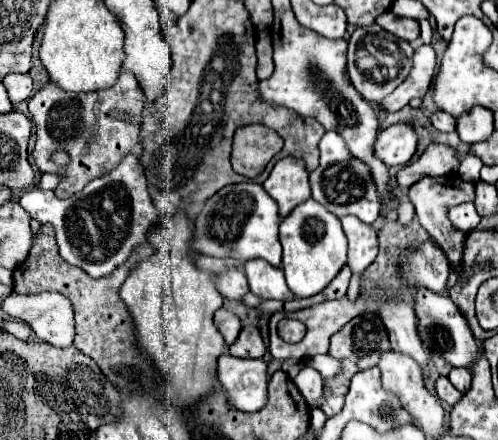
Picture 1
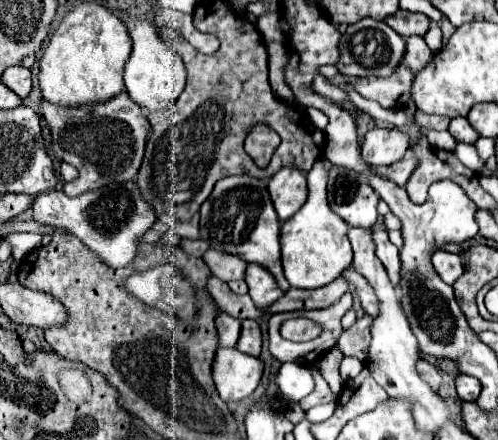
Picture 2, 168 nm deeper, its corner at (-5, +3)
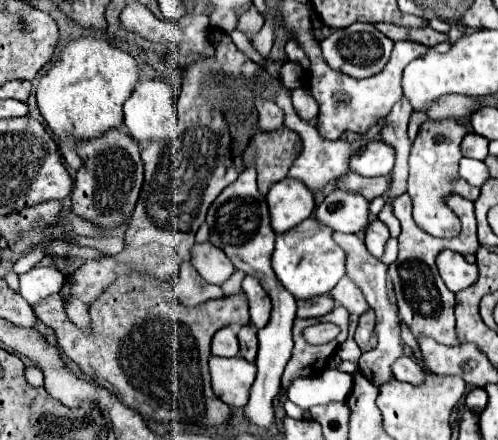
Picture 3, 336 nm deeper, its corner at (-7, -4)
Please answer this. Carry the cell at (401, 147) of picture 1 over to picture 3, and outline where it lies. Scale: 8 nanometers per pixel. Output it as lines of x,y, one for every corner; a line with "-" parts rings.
383,140
369,142
351,156
351,172
359,176
387,176
395,164
395,150

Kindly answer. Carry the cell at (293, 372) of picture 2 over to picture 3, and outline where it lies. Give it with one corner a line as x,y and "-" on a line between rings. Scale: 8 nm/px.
327,368
315,378
297,378
287,388
287,400
297,404
301,410
309,410
317,404
347,400
353,388
353,374
343,374
335,368

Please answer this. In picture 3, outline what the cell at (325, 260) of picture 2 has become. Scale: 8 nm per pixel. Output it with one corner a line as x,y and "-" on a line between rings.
307,218
299,226
277,236
271,266
279,282
295,298
315,298
329,294
335,288
335,284
345,276
343,268
345,252
333,242
331,234
333,234
331,228
319,224
315,218

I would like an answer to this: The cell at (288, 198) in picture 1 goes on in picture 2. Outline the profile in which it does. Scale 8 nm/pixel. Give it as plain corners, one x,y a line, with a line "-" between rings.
283,165
269,179
267,187
281,221
287,221
291,215
295,215
307,199
307,177
295,165

